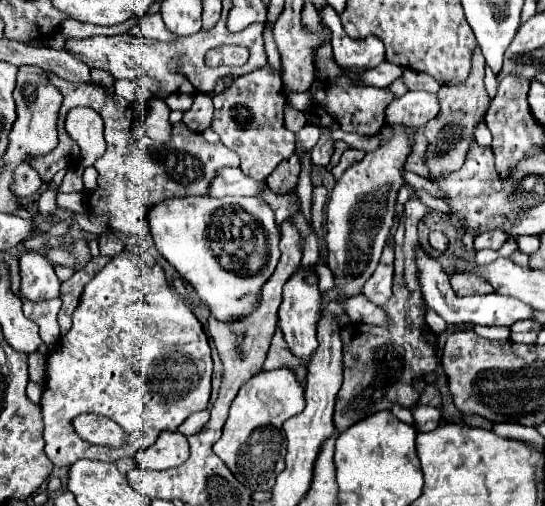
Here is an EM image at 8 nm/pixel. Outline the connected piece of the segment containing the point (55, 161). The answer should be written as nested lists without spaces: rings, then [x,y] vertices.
[[[48,74],[50,82],[62,92],[64,102],[60,106],[58,118],[58,146],[42,156],[34,158],[30,166],[40,174],[44,182],[50,182],[52,176],[62,170],[64,166],[72,164],[72,158],[78,160],[80,148],[64,130],[64,118],[70,108],[74,106],[90,106],[94,108],[104,120],[104,138],[106,138],[106,152],[102,160],[96,160],[98,170],[98,186],[94,192],[86,194],[86,206],[96,216],[110,216],[108,224],[110,230],[126,234],[126,236],[150,236],[150,224],[146,222],[146,214],[154,202],[162,202],[162,198],[170,196],[206,196],[208,186],[214,180],[214,174],[224,166],[238,166],[238,154],[228,150],[222,142],[210,144],[204,140],[202,134],[190,132],[186,124],[176,124],[172,132],[172,140],[164,146],[156,140],[146,138],[144,122],[134,121],[134,110],[127,112],[131,105],[120,96],[106,96],[102,86],[80,84],[74,86],[54,74]]]

